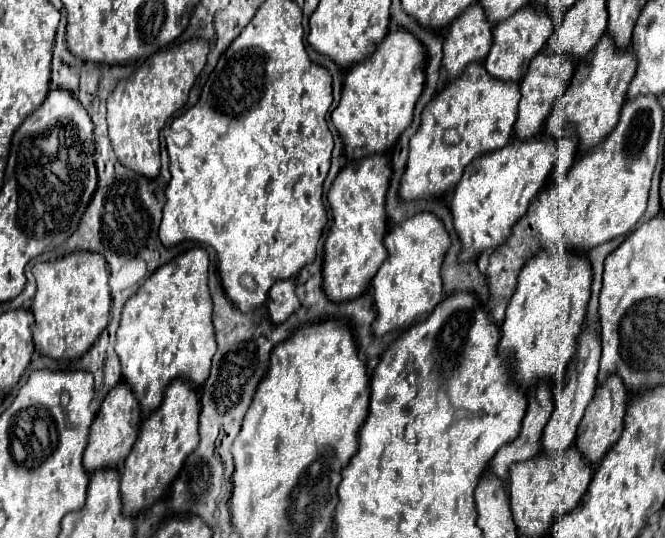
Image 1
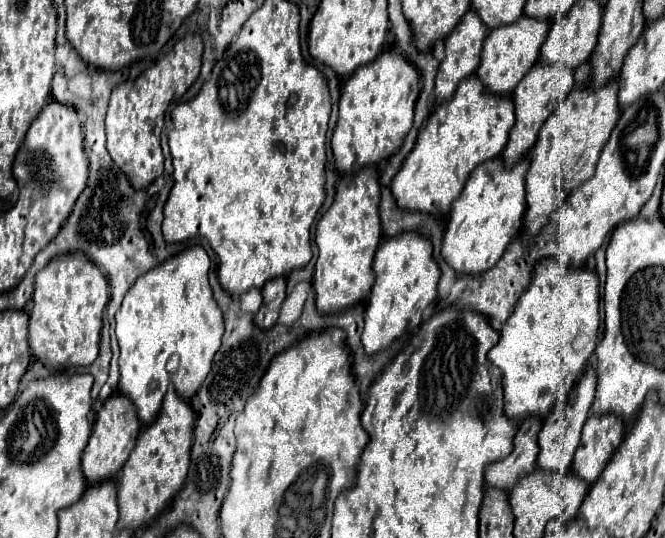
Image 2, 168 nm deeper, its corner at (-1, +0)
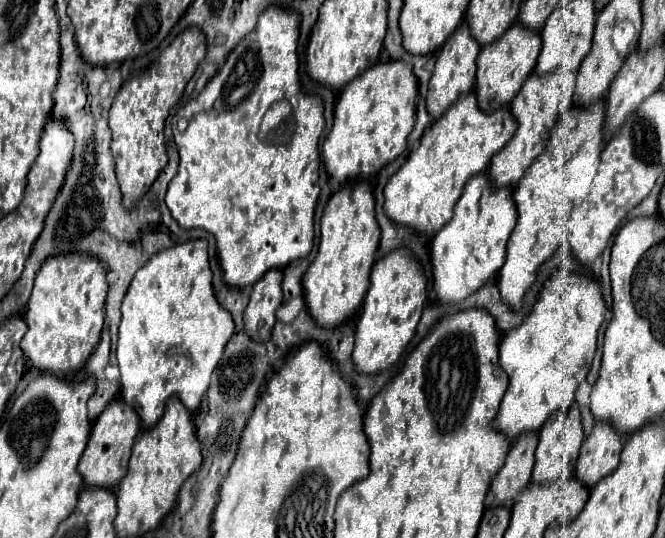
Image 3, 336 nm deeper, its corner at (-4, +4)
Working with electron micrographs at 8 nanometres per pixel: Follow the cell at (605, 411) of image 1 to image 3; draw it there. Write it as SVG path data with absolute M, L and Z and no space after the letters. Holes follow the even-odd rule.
M596 423L594 431L582 443L580 459L576 461L576 479L586 483L586 487L594 487L604 475L616 469L616 463L620 463L620 451L622 451L622 437L608 423Z

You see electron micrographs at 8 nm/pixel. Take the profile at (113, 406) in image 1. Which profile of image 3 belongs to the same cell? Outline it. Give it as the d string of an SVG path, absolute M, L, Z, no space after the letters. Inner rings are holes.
M114 399L100 413L96 423L92 425L88 445L80 457L80 463L78 463L78 473L82 475L86 485L104 487L104 489L116 489L118 487L120 479L124 477L124 471L128 471L128 459L130 459L132 443L136 439L138 429L140 429L140 417L122 399Z

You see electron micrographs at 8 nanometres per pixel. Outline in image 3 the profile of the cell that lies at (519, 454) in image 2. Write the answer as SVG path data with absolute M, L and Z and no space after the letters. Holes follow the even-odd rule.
M528 433L520 435L516 443L512 445L504 467L496 473L492 481L492 495L494 495L494 505L504 505L512 507L512 499L528 487L530 477L532 477L532 467L534 467L534 451L538 445L538 435Z

